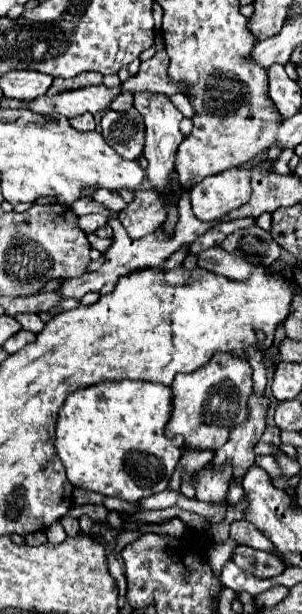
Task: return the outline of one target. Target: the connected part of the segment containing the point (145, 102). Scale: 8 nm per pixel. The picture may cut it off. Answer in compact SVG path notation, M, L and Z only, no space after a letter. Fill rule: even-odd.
M136 92L134 94L134 108L142 114L144 126L146 126L146 144L144 144L144 156L148 160L148 182L152 184L154 190L160 190L164 194L170 192L170 180L174 174L174 160L176 160L176 150L180 142L184 140L180 132L180 120L184 118L180 110L170 102L168 96L164 94L152 94L152 92Z

